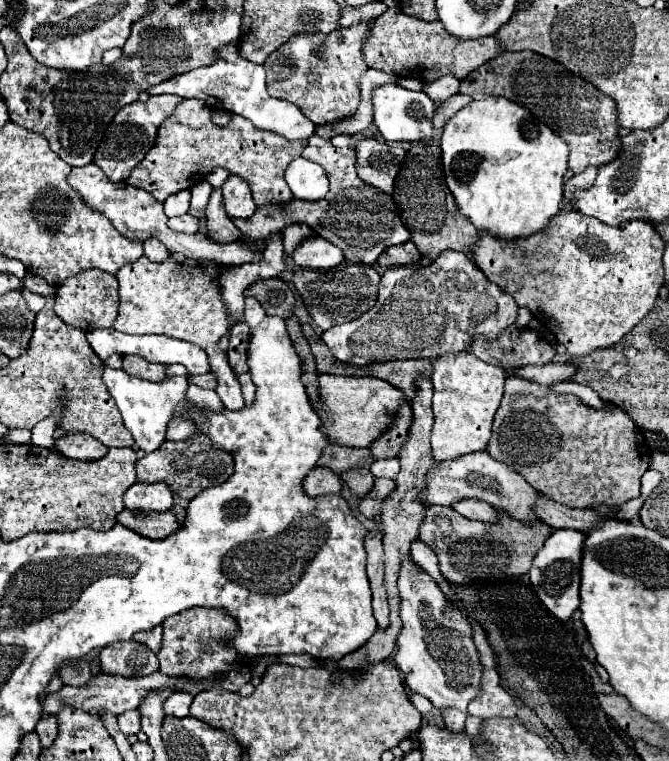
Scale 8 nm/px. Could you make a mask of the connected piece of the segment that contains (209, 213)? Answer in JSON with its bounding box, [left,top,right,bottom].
[205,187,241,243]

